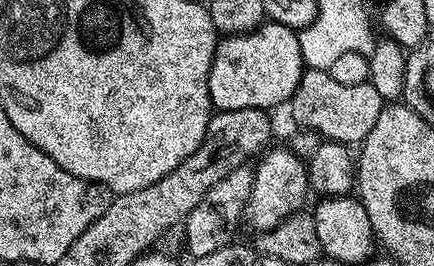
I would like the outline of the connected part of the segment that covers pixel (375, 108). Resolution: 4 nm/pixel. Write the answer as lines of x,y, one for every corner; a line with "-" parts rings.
306,68
296,86
294,97
288,101
290,116
298,123
299,129
316,132
319,137
347,146
361,145
368,130
376,126
376,118
380,118
383,106
383,98
369,82
360,86
343,86
330,76
329,71
321,68

